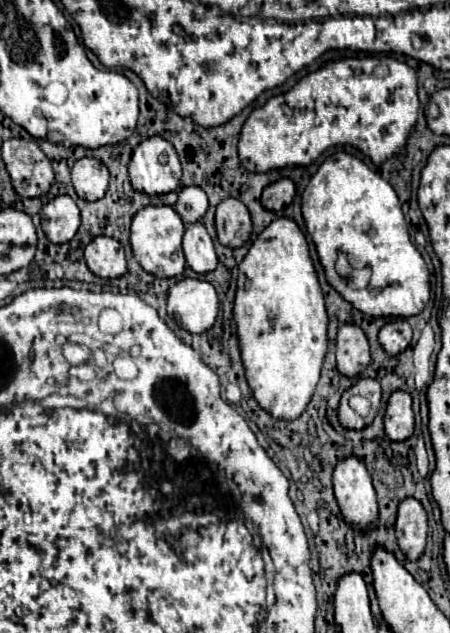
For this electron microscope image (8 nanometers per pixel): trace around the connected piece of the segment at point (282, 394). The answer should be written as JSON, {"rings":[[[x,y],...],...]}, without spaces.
{"rings":[[[275,219],[253,241],[239,265],[233,319],[255,401],[275,419],[297,419],[313,397],[327,355],[327,313],[307,239],[295,221]]]}

